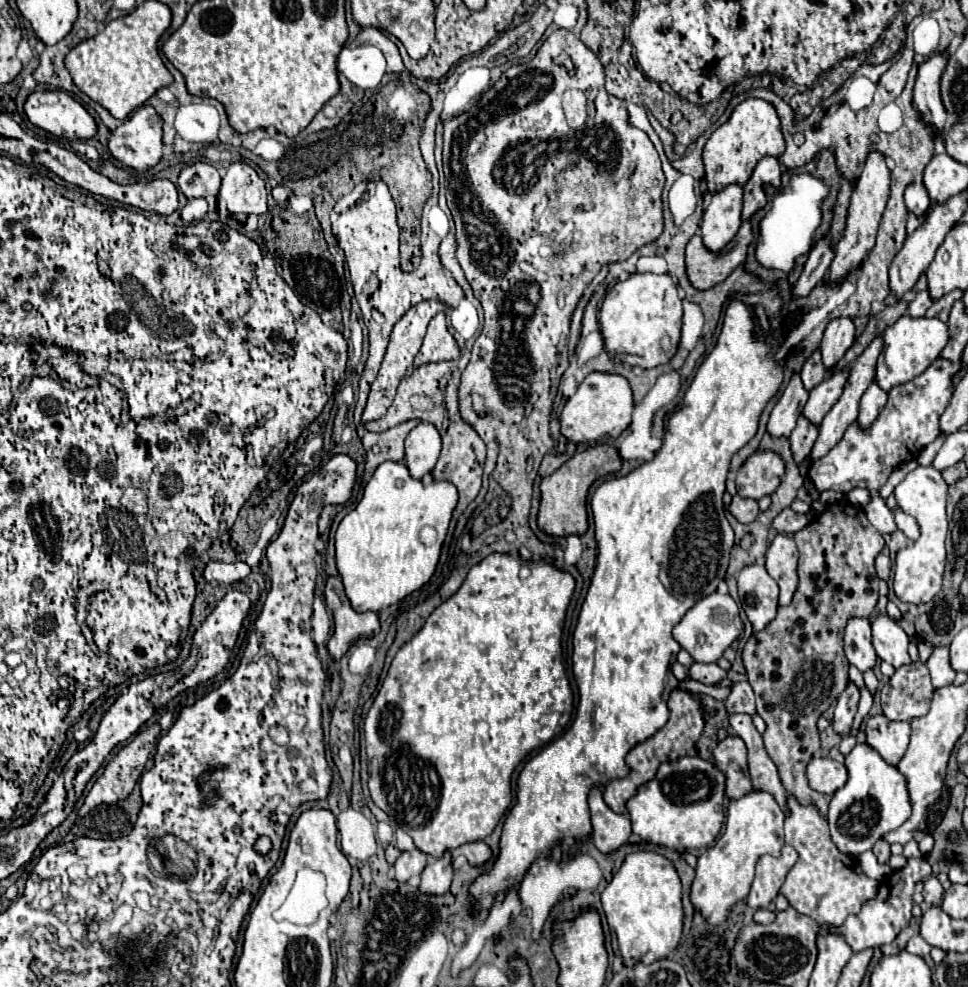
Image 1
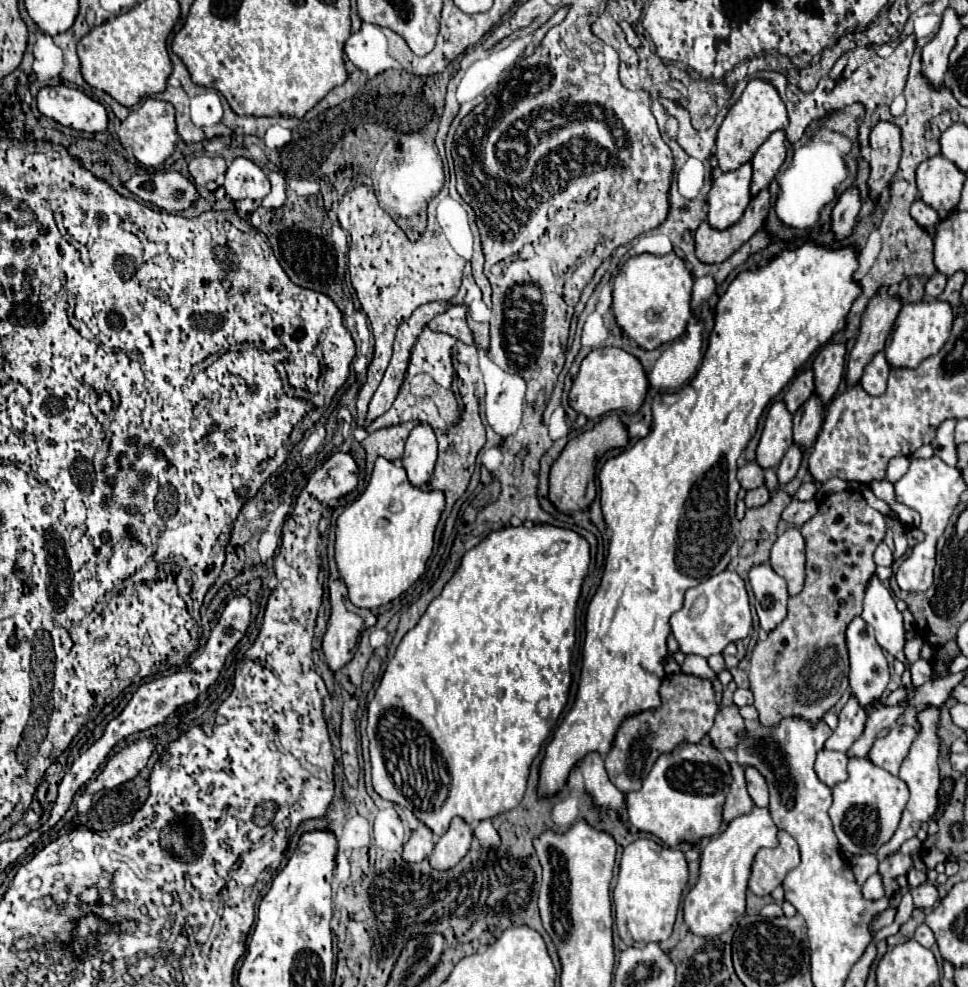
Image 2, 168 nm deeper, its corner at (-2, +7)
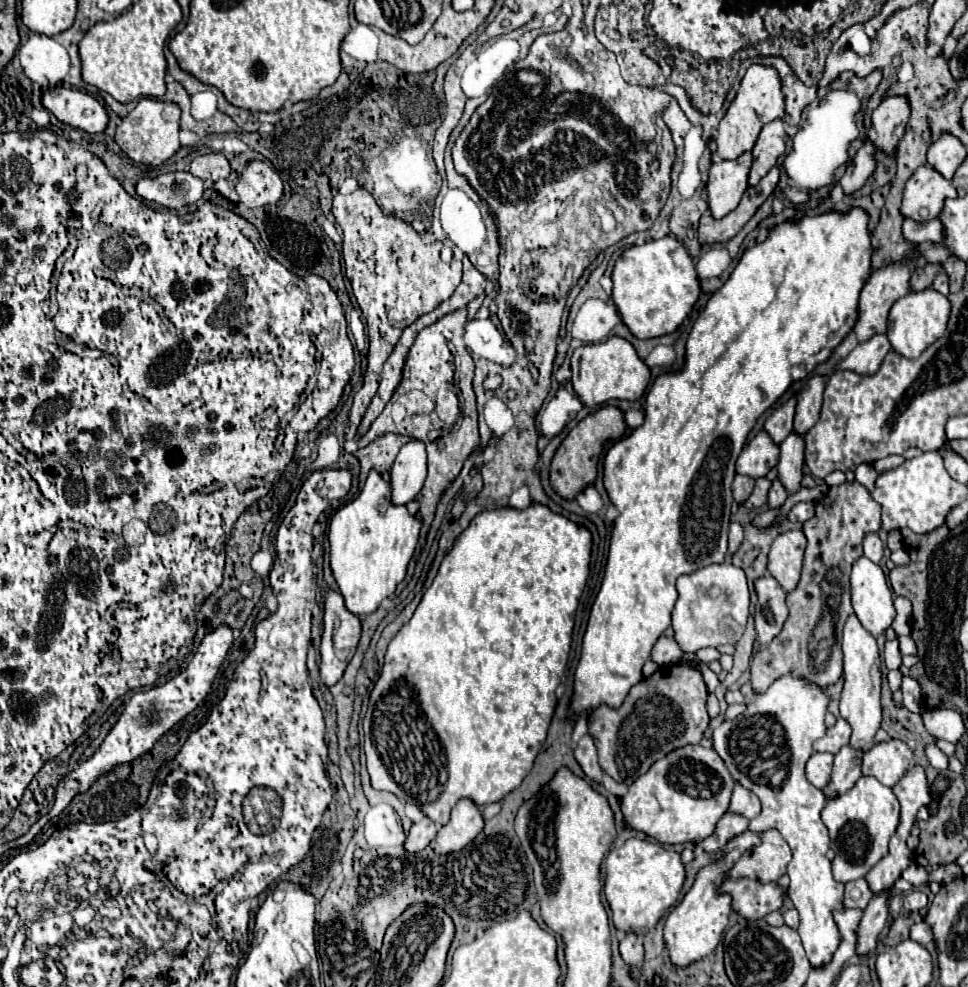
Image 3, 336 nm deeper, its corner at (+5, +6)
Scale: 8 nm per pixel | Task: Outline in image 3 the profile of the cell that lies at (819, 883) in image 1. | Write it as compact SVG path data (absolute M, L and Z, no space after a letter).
M784 674L764 694L756 694L744 714L734 720L724 720L712 736L714 750L724 760L732 778L754 792L762 802L762 812L750 822L748 830L762 834L776 828L792 848L792 860L788 864L788 898L792 898L800 912L798 932L814 968L828 964L832 952L840 946L840 934L836 932L832 910L844 908L844 884L832 878L830 860L826 858L830 838L828 828L820 818L826 798L804 774L806 760L812 756L814 740L826 734L824 714L828 712L830 702L832 698L820 684L802 676Z

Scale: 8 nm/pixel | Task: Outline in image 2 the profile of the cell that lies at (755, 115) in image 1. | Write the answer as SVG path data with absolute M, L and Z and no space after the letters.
M751 79L743 91L743 95L731 105L729 113L725 115L719 131L717 131L717 163L719 169L723 173L727 171L735 171L739 169L743 163L749 163L753 159L753 155L757 153L757 149L765 143L765 139L775 133L775 131L783 131L787 127L787 109L777 93L777 89L773 85L769 85L769 81L763 79Z

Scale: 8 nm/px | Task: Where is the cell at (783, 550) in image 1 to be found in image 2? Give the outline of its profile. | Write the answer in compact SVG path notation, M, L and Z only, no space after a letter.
M789 527L771 547L771 567L785 577L789 595L797 595L805 581L805 543L797 527Z

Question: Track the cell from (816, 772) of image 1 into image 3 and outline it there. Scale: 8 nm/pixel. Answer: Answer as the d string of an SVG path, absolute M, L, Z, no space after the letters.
M828 752L810 756L810 760L806 764L806 778L810 780L812 786L822 790L828 784L830 772L832 772L832 760L834 760L834 756Z

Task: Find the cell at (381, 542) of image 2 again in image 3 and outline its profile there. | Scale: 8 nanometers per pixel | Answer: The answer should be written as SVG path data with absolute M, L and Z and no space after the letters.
M374 470L368 474L360 496L334 514L328 532L330 566L346 608L352 614L372 614L384 598L394 594L406 576L420 526L420 518L410 516L406 506L394 506L390 502L390 484Z

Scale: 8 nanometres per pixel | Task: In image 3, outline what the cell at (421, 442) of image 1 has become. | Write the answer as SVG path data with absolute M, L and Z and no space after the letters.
M420 440L404 444L390 470L392 504L404 506L418 496L426 480L426 448Z

